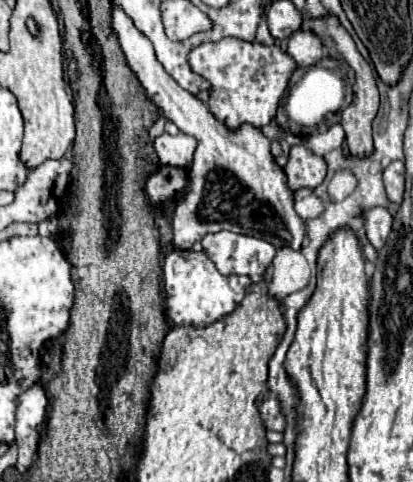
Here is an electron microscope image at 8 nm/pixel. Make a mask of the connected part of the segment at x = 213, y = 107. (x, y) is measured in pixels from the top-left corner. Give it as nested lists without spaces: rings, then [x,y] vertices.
[[[223,38],[219,42],[203,42],[189,52],[191,70],[209,82],[209,112],[229,130],[239,130],[241,124],[265,128],[277,114],[289,78],[297,68],[295,60],[279,46],[265,46],[257,40]]]

